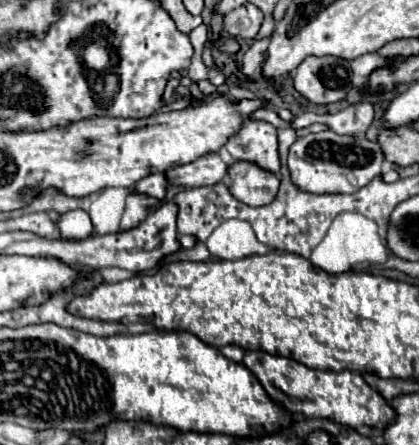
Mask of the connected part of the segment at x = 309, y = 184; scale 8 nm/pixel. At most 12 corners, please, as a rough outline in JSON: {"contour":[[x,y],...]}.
{"contour":[[332,130],[288,152],[294,186],[352,194],[382,172],[376,140]]}

